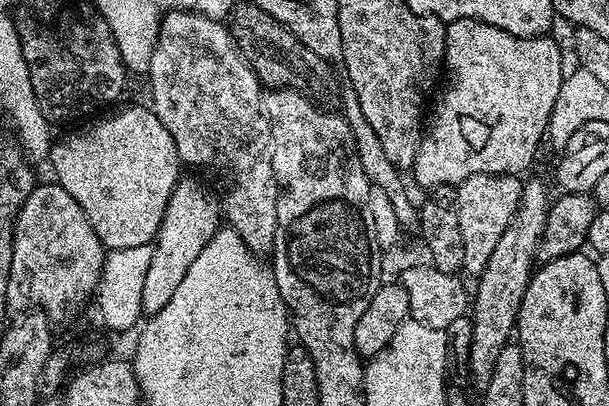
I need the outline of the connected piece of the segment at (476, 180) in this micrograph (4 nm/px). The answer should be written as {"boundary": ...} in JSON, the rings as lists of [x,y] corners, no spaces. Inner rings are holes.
{"boundary":[[[476,174],[467,176],[455,188],[457,191],[457,211],[459,212],[459,232],[463,232],[464,273],[479,276],[495,252],[495,244],[503,237],[503,232],[511,224],[521,199],[522,179],[515,174]]]}

